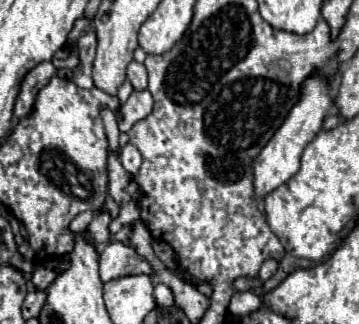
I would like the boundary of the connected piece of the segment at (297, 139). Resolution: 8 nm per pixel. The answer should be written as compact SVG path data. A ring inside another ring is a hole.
M308 78L308 82L304 82L304 98L300 98L300 102L292 108L292 114L288 114L288 118L276 130L272 140L262 148L262 152L254 160L254 198L256 200L264 200L270 192L286 184L300 170L302 150L320 132L324 114L332 106L328 90L330 90L330 84L324 82L324 78Z

